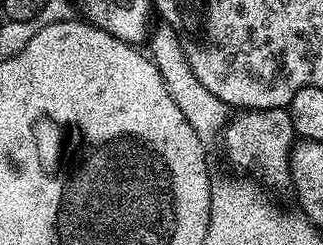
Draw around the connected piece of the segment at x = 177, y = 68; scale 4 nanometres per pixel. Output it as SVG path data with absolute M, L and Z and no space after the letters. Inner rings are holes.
M167 24L157 25L150 38L151 46L150 57L166 84L166 92L170 92L170 100L174 100L182 116L186 116L190 128L194 128L194 132L198 132L198 136L205 140L211 140L218 132L220 134L230 122L230 107L222 100L218 100L218 96L214 96L214 92L210 92L202 84L202 80L198 80L198 76L194 76L184 55L184 49L176 39L174 27Z

